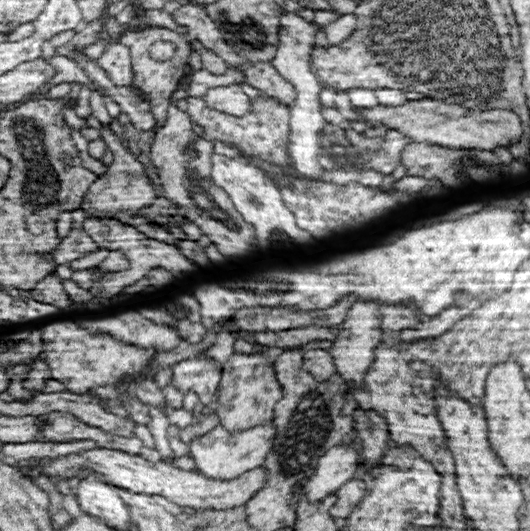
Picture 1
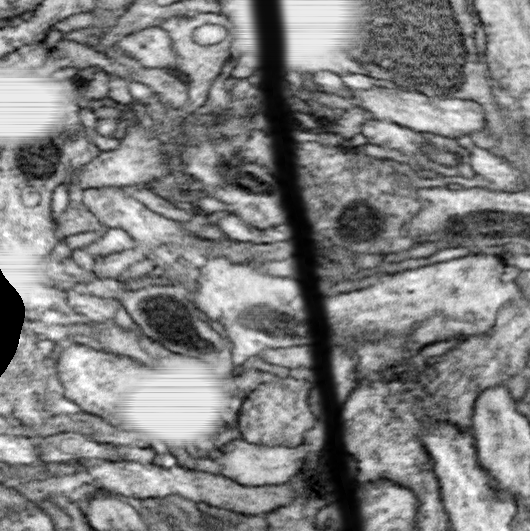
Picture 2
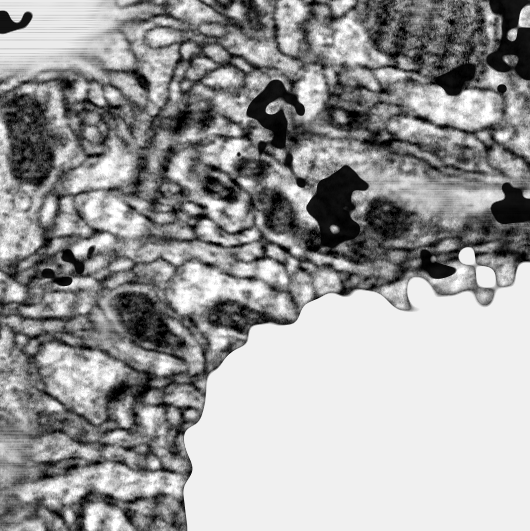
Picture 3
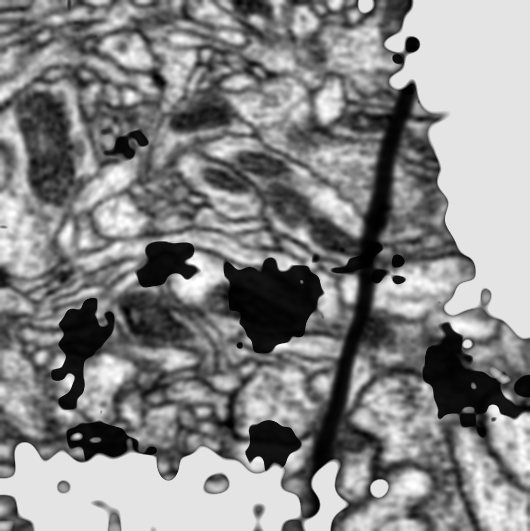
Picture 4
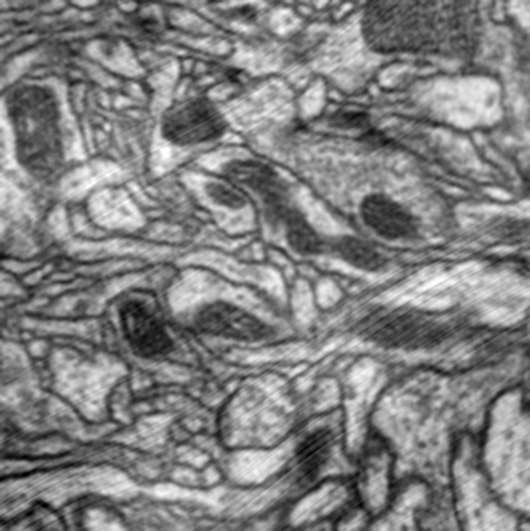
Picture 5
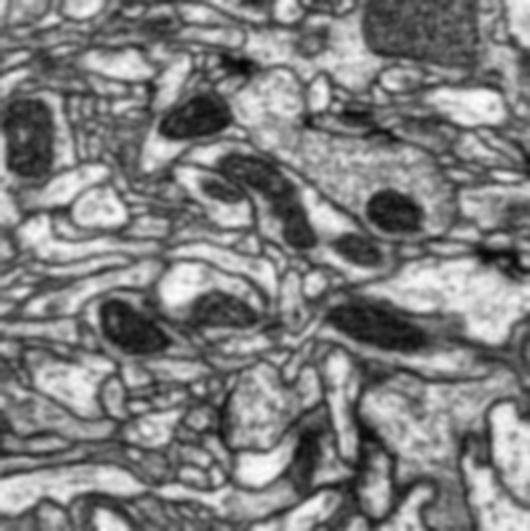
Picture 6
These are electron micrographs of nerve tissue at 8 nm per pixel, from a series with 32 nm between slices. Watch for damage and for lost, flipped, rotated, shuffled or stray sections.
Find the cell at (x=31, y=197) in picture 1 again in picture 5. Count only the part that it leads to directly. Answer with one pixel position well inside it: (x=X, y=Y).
(x=34, y=132)

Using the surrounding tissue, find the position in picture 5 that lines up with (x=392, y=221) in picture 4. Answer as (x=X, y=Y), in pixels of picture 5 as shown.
(x=411, y=229)

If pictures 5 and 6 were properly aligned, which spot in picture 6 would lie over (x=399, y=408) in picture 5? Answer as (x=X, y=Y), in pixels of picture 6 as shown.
(x=387, y=408)

